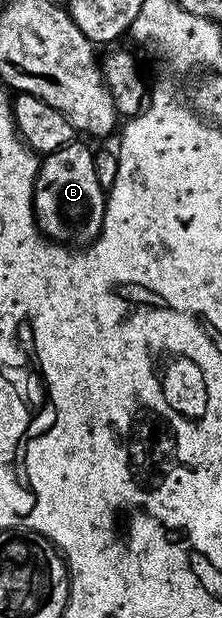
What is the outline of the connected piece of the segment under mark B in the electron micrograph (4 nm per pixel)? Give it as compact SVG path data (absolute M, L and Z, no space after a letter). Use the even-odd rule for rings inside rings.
M73 141L43 156L32 190L36 228L45 239L61 245L87 245L100 235L106 191L98 185L93 148Z

